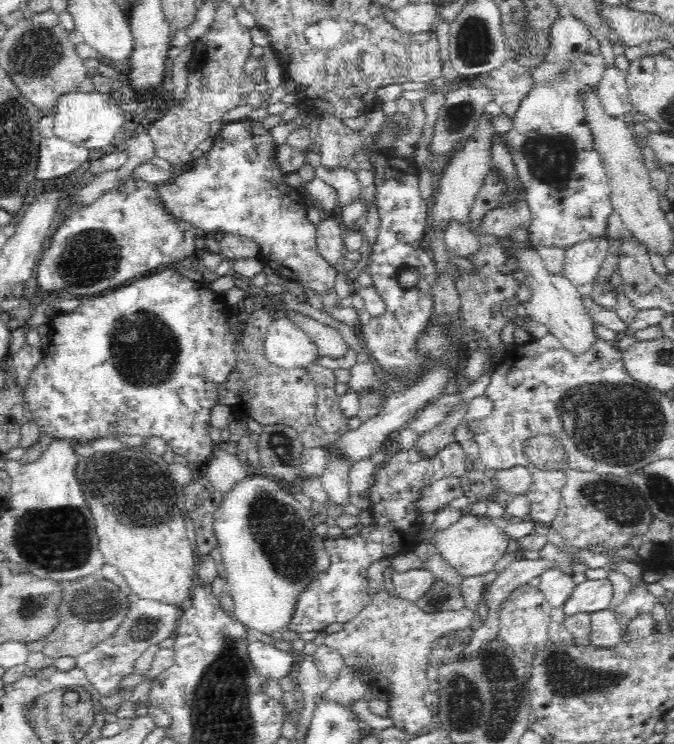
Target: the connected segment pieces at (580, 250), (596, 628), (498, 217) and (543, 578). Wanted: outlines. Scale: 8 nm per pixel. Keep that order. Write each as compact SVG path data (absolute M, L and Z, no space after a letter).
M608 237L565 249L565 264L559 274L575 287L593 284L609 249Z
M613 607L606 611L591 613L592 628L590 644L595 648L613 648L620 644L625 626L618 620Z
M519 194L517 202L508 209L498 209L486 212L480 220L480 233L484 236L506 238L510 230L518 224L530 226L532 215L524 201L524 195Z
M550 566L539 575L539 591L552 607L560 608L575 587L571 575L558 566Z

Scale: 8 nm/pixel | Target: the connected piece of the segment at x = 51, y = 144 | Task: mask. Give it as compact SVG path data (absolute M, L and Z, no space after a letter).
M42 113L39 118L41 141L37 156L36 178L52 180L64 177L89 161L90 148L62 140L53 131L53 115Z

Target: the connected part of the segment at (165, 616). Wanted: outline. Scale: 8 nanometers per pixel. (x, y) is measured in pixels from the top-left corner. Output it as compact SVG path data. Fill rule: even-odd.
M138 598L130 604L125 620L122 620L120 628L116 630L116 636L98 644L94 651L76 657L76 667L86 674L94 689L101 696L110 695L118 688L124 676L134 672L136 660L150 645L159 644L174 634L175 624L178 622L176 607L173 604Z

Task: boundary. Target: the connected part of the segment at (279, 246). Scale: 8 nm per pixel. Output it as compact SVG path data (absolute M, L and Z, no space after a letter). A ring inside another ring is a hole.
M243 119L225 122L218 132L210 150L197 158L195 168L177 175L172 183L159 186L167 212L206 232L238 234L254 240L260 248L260 259L278 276L301 282L305 289L315 292L320 298L328 296L328 292L335 288L337 270L318 251L316 224L309 221L306 212L309 204L304 200L301 190L288 186L285 174L274 159L277 145L269 130L264 129L260 121Z

